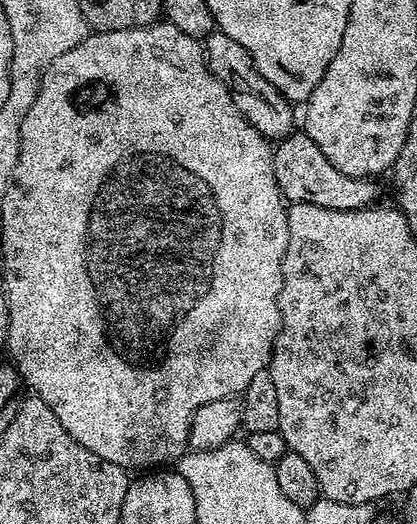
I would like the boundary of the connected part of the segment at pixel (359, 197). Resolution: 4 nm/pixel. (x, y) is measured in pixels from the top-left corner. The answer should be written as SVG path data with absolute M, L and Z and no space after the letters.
M292 131L282 138L272 150L274 155L273 169L277 178L278 189L284 198L295 203L313 203L317 207L349 211L350 209L366 209L374 206L379 197L379 181L370 177L350 177L337 171L329 159L309 135L302 131Z

